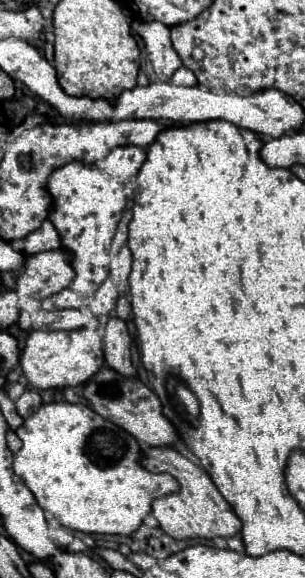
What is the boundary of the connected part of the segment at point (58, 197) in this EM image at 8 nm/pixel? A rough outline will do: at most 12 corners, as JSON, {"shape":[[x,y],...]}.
{"shape":[[69,161],[49,175],[49,221],[71,253],[71,289],[109,275],[135,183]]}

